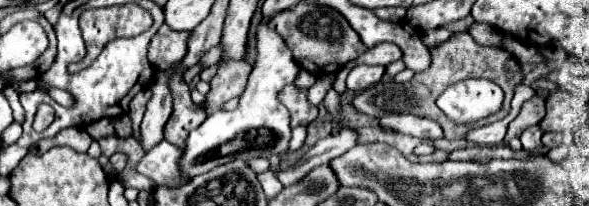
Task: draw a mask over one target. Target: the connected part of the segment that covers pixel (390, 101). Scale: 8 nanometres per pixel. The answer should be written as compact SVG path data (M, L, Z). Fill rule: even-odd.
M457 33L453 39L445 41L443 45L431 49L431 57L433 57L433 63L427 71L423 73L417 73L409 83L395 83L395 81L389 81L387 83L377 83L361 93L355 93L351 105L365 113L365 115L371 115L371 117L385 117L387 113L393 115L393 113L415 113L419 117L429 117L433 121L437 121L441 127L443 127L443 133L445 133L445 139L461 139L465 135L465 131L469 131L471 127L475 125L457 125L455 121L449 121L445 117L445 113L441 109L437 109L435 101L437 97L453 83L461 81L461 79L467 79L467 77L483 77L483 79L489 79L493 83L497 83L503 93L505 93L505 101L503 101L503 113L509 113L509 103L513 99L513 89L521 83L523 79L523 73L521 73L521 65L519 61L505 49L493 49L493 47L481 47L477 45L477 41L473 41L473 37L469 33Z

